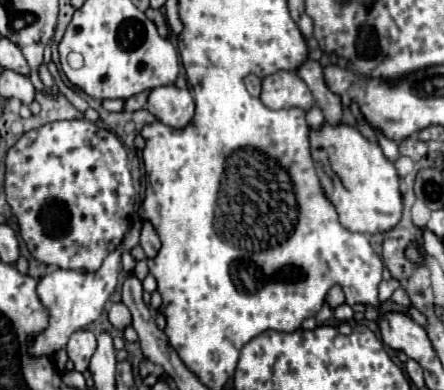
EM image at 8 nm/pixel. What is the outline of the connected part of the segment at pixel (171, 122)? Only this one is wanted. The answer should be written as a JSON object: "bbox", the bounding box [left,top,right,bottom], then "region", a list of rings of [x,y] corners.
{"bbox":[147,84,195,128],"region":[[[173,84],[151,90],[147,100],[147,110],[159,118],[165,126],[185,128],[195,114],[195,102],[189,90],[181,90]]]}

